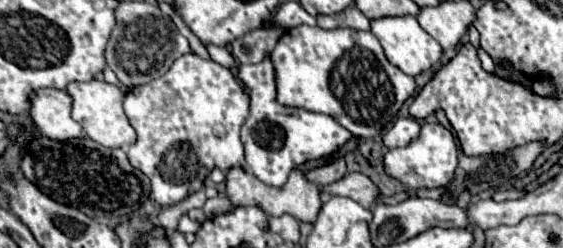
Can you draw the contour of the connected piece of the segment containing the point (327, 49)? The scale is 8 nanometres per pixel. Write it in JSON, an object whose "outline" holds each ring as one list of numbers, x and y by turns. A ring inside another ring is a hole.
{"outline":[[299,25,283,33,271,51,271,61,277,71,279,103,331,115,355,137,375,137,381,133,405,99,415,93,415,79,387,61,371,31]]}

